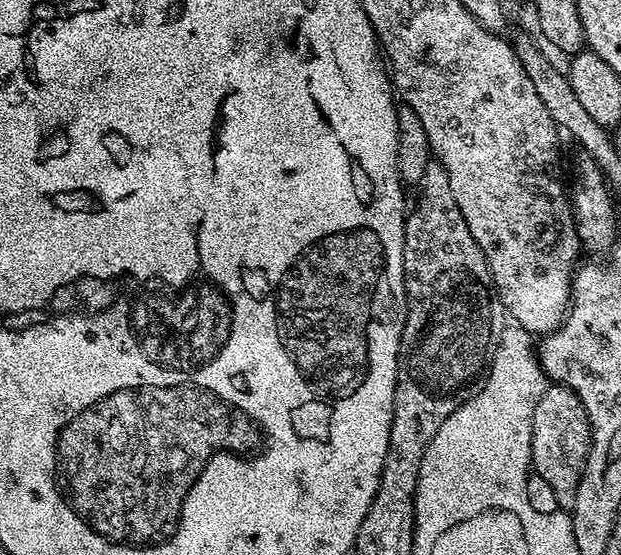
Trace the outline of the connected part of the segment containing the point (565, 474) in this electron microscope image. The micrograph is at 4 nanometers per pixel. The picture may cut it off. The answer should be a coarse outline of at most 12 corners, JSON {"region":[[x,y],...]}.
{"region":[[565,384],[532,419],[532,468],[571,510],[592,427]]}

